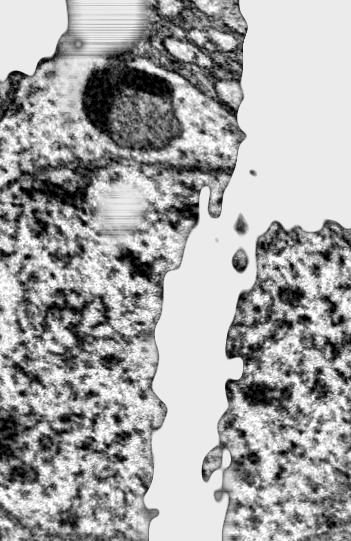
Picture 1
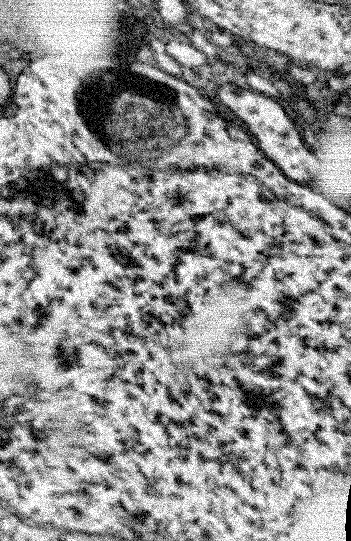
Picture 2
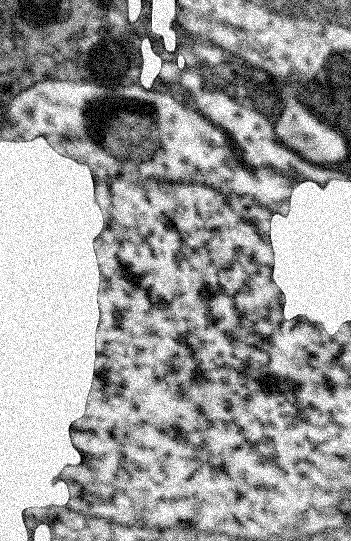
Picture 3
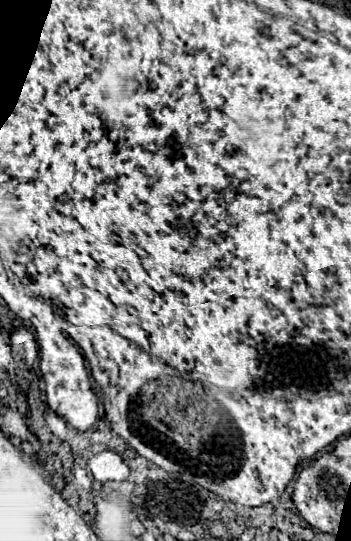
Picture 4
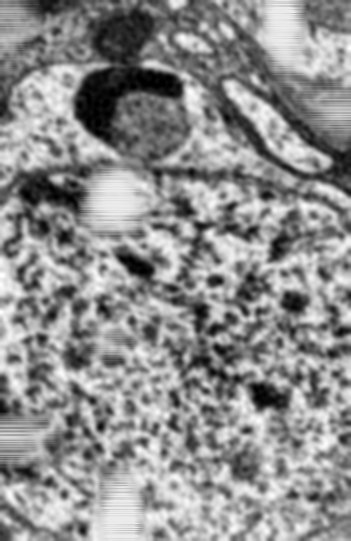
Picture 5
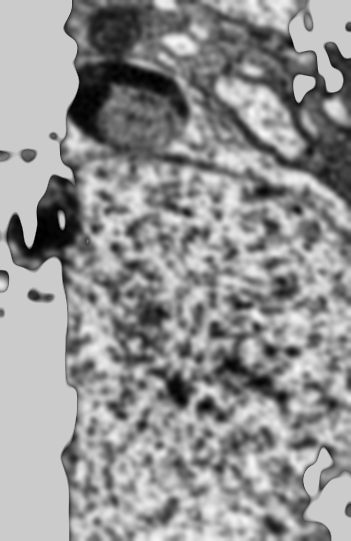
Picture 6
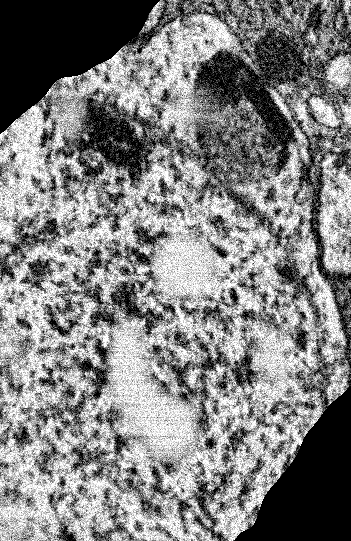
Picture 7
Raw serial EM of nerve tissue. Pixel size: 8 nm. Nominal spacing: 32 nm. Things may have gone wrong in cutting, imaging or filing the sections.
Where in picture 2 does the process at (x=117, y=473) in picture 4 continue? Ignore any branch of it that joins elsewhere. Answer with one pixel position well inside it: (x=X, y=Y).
(x=187, y=55)

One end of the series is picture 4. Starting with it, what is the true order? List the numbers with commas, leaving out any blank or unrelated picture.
4, 6, 7, 2, 5, 1, 3

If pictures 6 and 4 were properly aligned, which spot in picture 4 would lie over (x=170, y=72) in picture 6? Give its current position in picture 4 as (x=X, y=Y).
(x=130, y=441)

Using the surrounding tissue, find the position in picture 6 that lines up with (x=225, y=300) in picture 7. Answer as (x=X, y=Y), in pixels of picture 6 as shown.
(x=222, y=251)

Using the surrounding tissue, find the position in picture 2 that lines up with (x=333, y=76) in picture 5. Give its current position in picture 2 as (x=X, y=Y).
(x=348, y=61)

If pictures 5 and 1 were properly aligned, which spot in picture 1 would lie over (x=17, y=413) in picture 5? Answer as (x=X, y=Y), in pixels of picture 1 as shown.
(x=10, y=415)

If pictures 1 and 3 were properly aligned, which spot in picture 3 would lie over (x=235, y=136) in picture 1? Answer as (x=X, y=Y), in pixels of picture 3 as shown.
(x=213, y=149)

